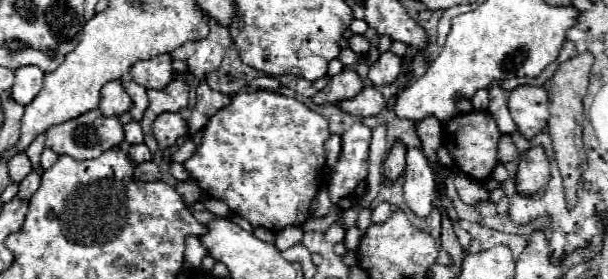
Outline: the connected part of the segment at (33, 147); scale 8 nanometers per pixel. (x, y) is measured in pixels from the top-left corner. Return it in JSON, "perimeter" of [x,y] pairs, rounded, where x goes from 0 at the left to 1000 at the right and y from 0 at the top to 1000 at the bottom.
{"perimeter":[[[67,480],[67,487],[61,487],[51,516],[48,516],[48,530],[44,530],[44,559],[48,559],[48,573],[51,573],[51,588],[54,588],[54,609],[61,609],[61,616],[67,616],[67,588],[64,588],[64,559],[67,559],[67,545],[71,545],[71,530],[74,530],[74,487]]]}

